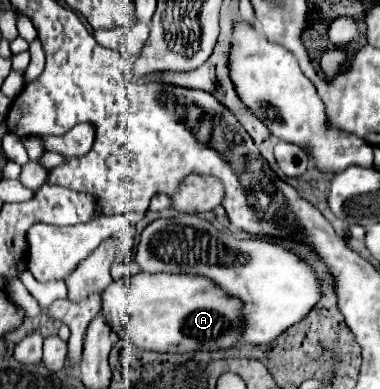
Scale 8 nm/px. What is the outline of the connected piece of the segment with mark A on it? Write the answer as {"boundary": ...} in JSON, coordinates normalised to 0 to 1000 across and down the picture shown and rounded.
{"boundary":[[[347,704],[268,751],[279,833],[358,895],[400,905],[579,900],[626,884],[632,781],[626,766],[589,761],[558,720],[500,704]]]}

